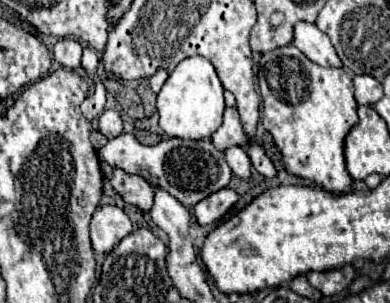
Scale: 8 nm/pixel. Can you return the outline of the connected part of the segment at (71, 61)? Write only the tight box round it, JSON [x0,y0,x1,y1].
[54,38,82,68]

